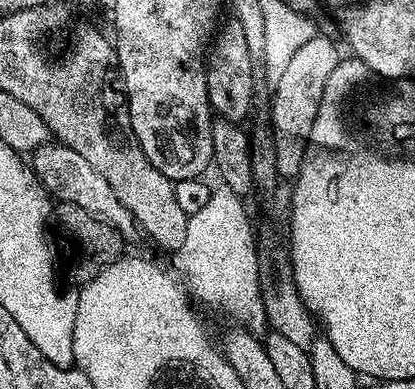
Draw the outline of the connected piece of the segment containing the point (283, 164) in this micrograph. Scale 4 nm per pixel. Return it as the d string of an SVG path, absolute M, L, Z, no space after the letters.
M324 34L313 36L291 57L283 74L272 85L273 105L269 108L271 135L275 142L275 166L278 177L296 178L301 175L303 158L309 150L309 135L317 122L317 111L325 99L327 78L339 59L333 40Z

